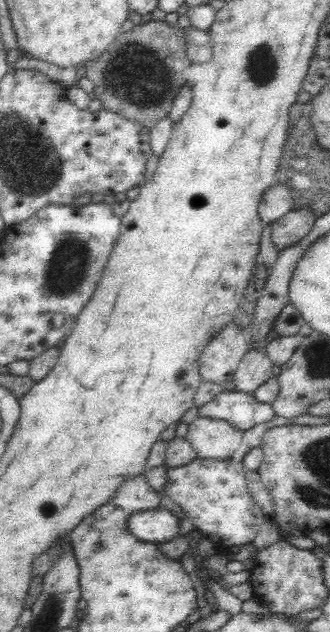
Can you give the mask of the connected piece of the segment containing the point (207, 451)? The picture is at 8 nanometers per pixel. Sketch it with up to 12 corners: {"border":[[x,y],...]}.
{"border":[[198,417],[185,439],[197,458],[230,459],[243,432]]}

